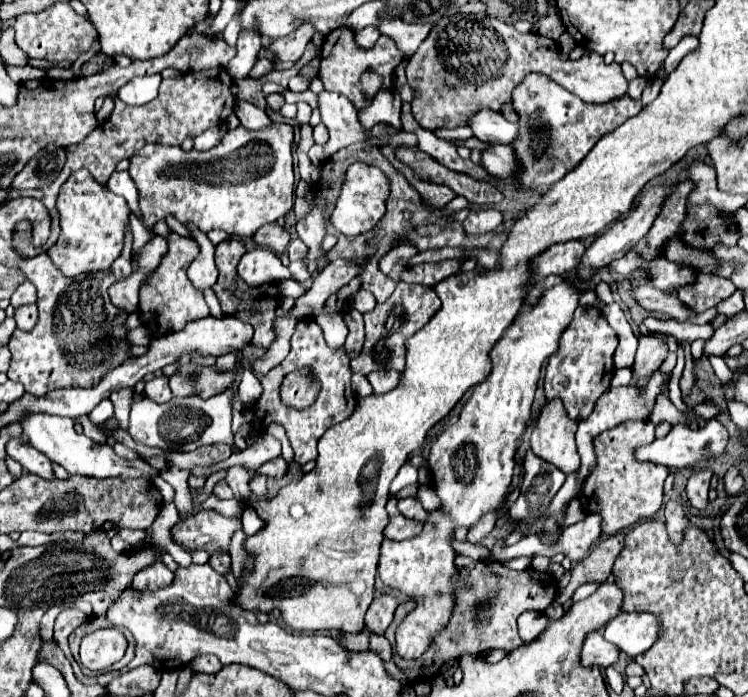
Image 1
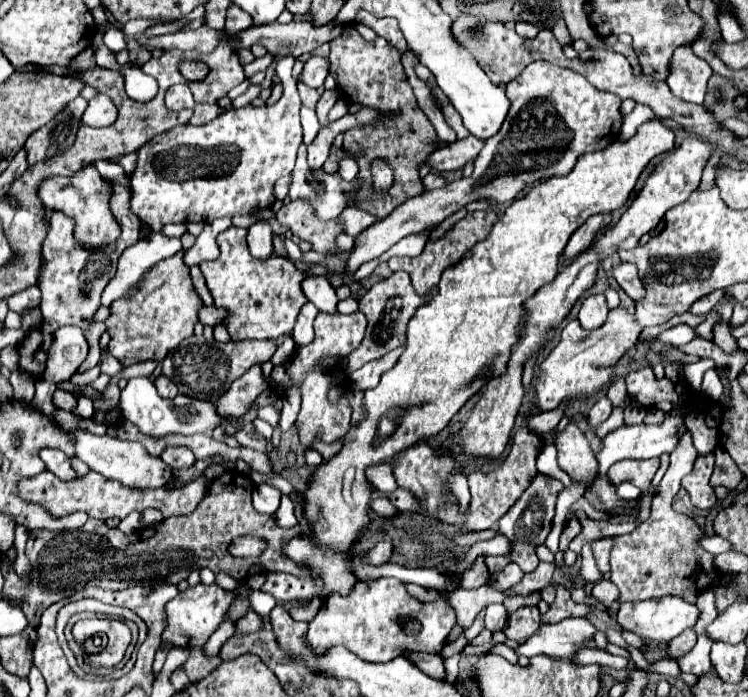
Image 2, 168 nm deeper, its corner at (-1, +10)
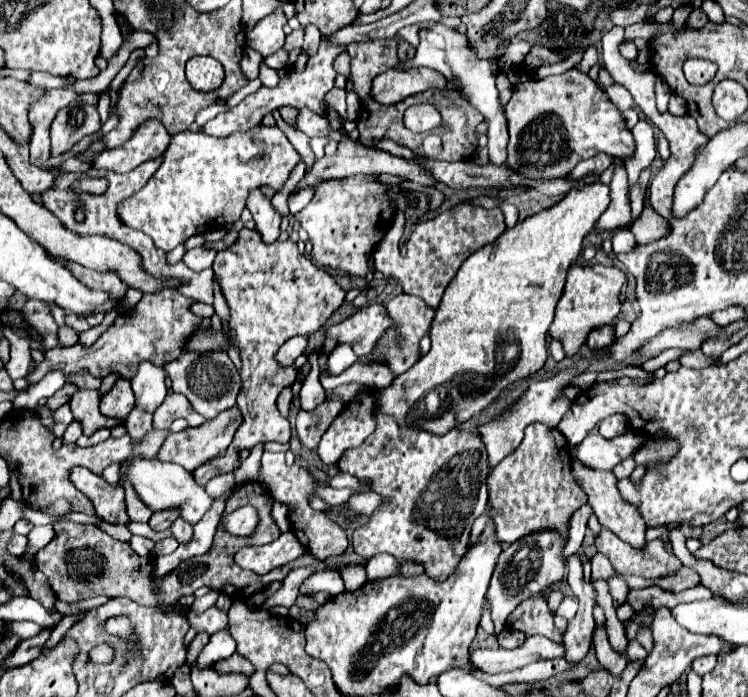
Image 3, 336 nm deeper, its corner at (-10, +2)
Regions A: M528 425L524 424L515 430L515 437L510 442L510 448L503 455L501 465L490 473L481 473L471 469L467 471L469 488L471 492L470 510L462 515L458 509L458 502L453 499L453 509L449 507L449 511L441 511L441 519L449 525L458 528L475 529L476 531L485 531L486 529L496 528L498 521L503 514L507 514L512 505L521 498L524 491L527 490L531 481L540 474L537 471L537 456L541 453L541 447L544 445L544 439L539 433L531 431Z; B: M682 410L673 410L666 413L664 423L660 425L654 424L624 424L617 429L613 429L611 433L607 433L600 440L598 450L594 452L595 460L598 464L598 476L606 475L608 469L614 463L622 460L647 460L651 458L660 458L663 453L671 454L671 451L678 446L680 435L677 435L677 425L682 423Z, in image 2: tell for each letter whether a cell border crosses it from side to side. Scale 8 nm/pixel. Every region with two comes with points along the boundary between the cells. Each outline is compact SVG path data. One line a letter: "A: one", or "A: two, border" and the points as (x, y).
A: one
B: one

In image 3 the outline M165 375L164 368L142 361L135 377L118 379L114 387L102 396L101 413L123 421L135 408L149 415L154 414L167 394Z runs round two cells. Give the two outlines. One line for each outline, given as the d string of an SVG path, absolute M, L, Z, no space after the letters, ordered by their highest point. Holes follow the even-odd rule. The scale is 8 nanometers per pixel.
M142 361L135 377L129 379L135 396L135 408L140 412L152 415L162 405L167 394L165 375L164 368Z
M120 378L114 387L102 396L100 411L103 415L124 421L132 409L135 409L135 396L130 381Z

